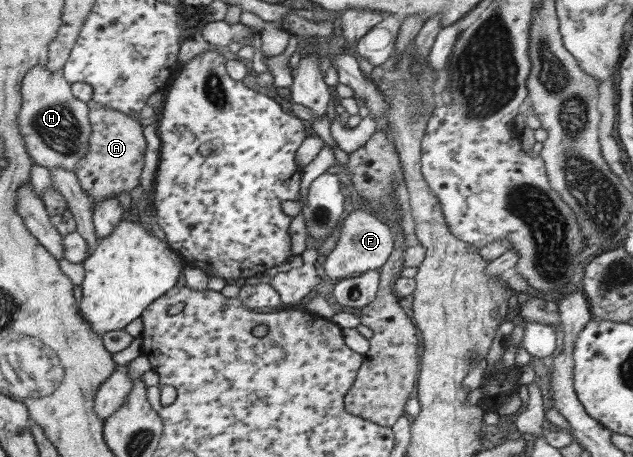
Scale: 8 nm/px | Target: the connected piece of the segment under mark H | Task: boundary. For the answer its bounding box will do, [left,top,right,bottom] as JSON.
[17,66,91,172]

